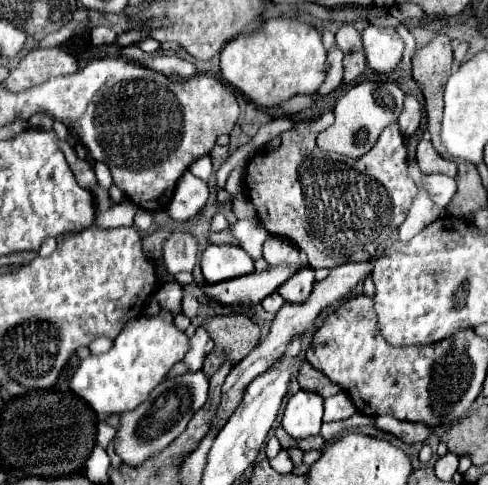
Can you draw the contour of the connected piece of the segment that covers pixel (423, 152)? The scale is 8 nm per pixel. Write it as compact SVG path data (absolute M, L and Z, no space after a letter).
M424 139L418 143L416 161L424 173L444 173L444 175L456 177L456 171L458 171L452 161L446 161L444 157L440 157L436 149L432 147L432 143Z

